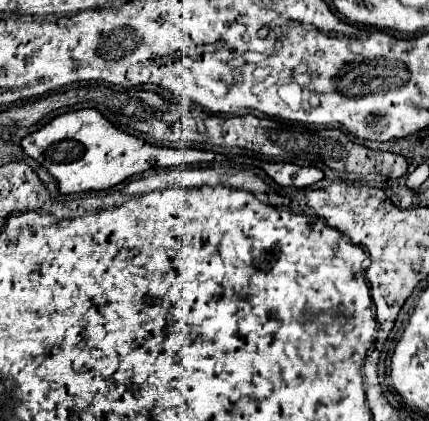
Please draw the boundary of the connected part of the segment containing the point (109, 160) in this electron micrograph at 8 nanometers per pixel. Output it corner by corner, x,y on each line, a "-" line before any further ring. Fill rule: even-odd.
81,109
69,111
53,121
49,121
43,129
27,135
21,141
23,151
39,161
59,183
59,191
83,193
83,191
103,191
109,189
133,175
139,175
157,167
175,167
175,165
201,165
211,163
217,155
205,149
171,149
171,147
155,147
149,145
121,129
117,129
111,121
107,121
97,109

